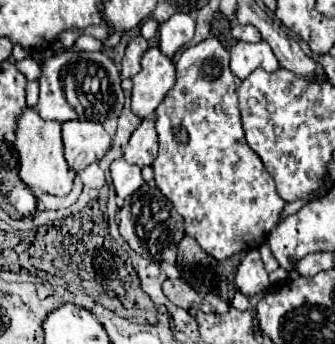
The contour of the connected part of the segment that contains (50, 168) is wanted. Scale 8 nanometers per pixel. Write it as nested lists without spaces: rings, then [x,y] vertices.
[[[24,108],[16,120],[16,150],[20,154],[20,178],[30,188],[40,188],[42,192],[54,196],[66,196],[72,190],[74,172],[68,168],[62,152],[62,136],[60,136],[60,122],[42,120],[34,108]]]

